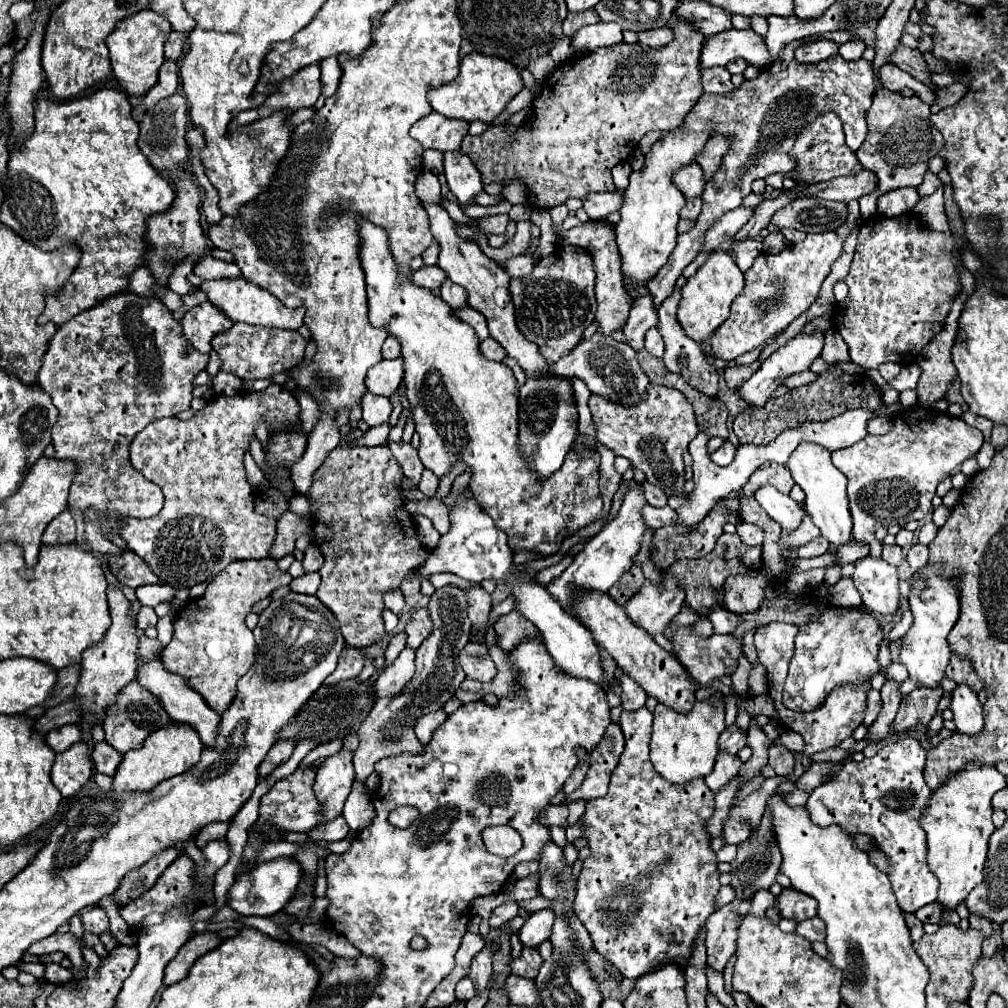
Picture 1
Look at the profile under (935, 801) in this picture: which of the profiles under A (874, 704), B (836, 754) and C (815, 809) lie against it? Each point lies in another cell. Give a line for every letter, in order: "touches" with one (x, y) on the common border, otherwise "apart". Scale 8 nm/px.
A: apart
B: apart
C: touches (927, 847)

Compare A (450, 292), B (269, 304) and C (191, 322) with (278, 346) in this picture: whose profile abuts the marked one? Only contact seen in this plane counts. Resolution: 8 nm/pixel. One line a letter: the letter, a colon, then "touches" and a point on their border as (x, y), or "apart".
A: apart
B: touches (265, 325)
C: touches (219, 333)

